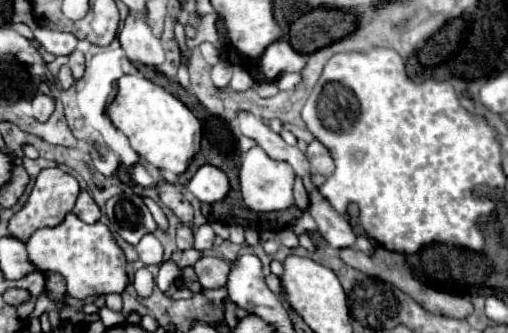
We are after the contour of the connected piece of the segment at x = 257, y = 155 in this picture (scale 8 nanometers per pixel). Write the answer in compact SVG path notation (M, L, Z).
M253 146L249 152L243 154L239 180L243 202L255 212L273 212L293 206L293 182L295 182L293 168L287 162L271 160L259 146Z

